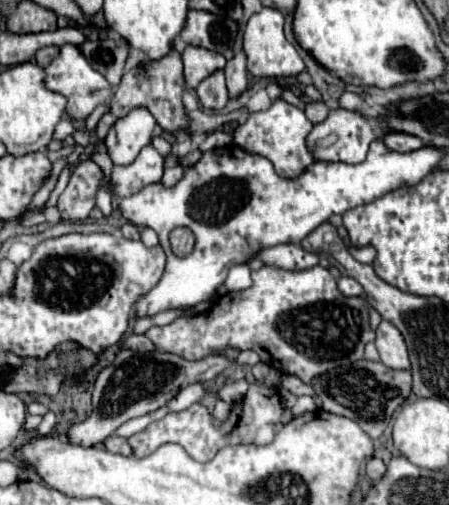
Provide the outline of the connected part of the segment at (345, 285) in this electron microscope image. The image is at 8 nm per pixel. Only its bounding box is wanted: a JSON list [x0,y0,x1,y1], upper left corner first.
[337,276,363,296]

